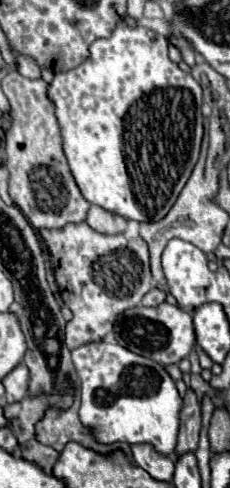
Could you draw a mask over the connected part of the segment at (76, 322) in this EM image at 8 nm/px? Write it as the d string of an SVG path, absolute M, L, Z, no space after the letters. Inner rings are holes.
M86 222L64 230L40 230L40 236L48 246L62 300L72 310L72 320L66 324L66 346L70 350L110 334L116 314L138 306L152 288L148 248L142 238L126 240L122 234L96 234Z

